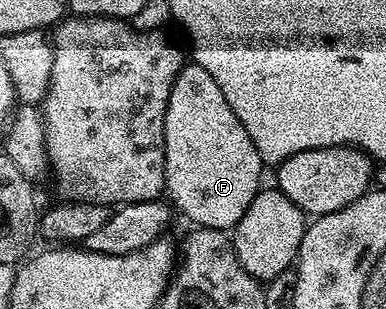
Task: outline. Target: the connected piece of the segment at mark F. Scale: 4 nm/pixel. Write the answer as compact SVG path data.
M194 62L182 65L173 82L173 90L169 90L169 106L165 110L165 192L170 203L179 208L192 220L192 225L200 228L234 229L235 223L249 210L249 202L261 190L259 179L263 176L265 161L259 155L257 146L253 146L253 138L241 126L241 118L233 114L229 102L225 102L225 94L221 94L221 86L213 82L209 70Z

